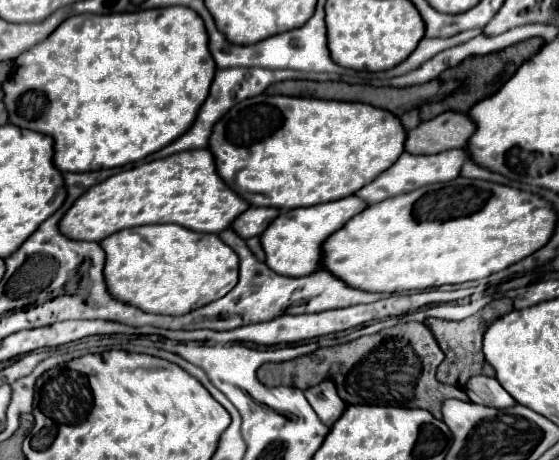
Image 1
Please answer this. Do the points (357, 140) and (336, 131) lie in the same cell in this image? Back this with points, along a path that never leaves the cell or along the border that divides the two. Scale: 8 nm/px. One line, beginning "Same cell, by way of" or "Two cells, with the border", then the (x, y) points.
Same cell, by way of (347, 135)

